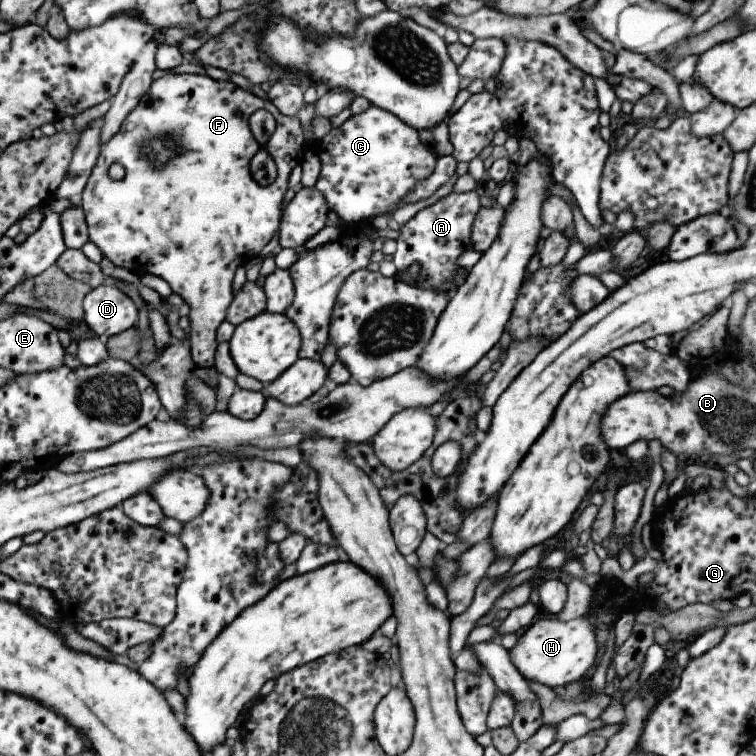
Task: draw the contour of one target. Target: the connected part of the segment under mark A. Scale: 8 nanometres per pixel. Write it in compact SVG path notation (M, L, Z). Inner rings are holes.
M472 190L463 194L452 192L450 195L438 200L433 206L420 210L414 218L403 226L397 239L398 248L396 253L392 255L392 261L397 269L396 278L400 278L400 272L406 272L410 266L417 264L420 267L417 278L418 284L413 285L418 285L425 289L444 290L444 292L452 294L459 286L456 280L457 273L461 270L461 267L456 265L456 260L464 252L473 249L471 233L473 223L477 218L478 212L481 210L480 194L481 191L479 190Z

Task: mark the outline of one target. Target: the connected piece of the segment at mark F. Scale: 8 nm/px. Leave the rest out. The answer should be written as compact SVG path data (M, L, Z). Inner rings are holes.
M166 74L158 80L151 82L150 89L142 96L138 105L127 115L122 122L120 131L109 141L101 146L101 152L92 170L90 179L86 184L85 190L80 195L78 202L83 209L87 228L89 231L89 241L93 242L105 258L110 259L112 264L122 267L132 272L132 274L155 275L164 279L172 287L173 293L179 294L184 303L190 307L190 341L191 341L191 358L195 363L195 367L214 367L215 353L217 351L218 337L217 332L222 322L227 320L227 311L233 302L232 284L236 270L244 263L260 257L260 252L274 238L274 234L279 230L280 222L283 216L282 204L284 204L284 196L288 191L289 176L298 165L303 164L307 144L304 134L297 116L283 116L278 110L274 110L274 119L276 119L276 131L272 140L267 145L268 154L279 168L278 177L270 186L260 186L255 182L251 174L251 160L254 155L261 149L259 143L255 140L250 130L250 116L260 109L264 109L267 100L262 100L250 91L228 81L216 81L208 76L192 75L192 74ZM112 164L120 164L124 169L124 178L122 180L112 180L109 170Z

